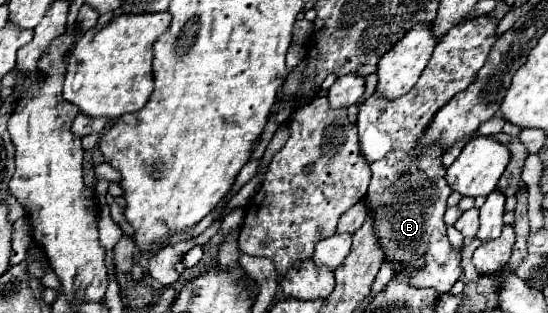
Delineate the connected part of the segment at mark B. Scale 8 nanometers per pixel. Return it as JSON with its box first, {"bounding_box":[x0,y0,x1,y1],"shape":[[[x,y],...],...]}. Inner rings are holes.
{"bounding_box":[356,17,498,293],"shape":[[[478,17],[454,27],[446,37],[440,39],[418,83],[406,95],[394,101],[372,95],[358,113],[356,127],[360,135],[360,153],[366,157],[372,169],[368,199],[376,215],[376,235],[380,237],[386,259],[420,269],[410,277],[410,285],[414,287],[434,287],[438,293],[446,293],[460,277],[462,257],[460,251],[450,245],[442,219],[446,199],[452,193],[444,179],[446,169],[442,167],[442,151],[426,149],[418,157],[414,147],[434,113],[456,93],[466,89],[470,81],[474,81],[490,47],[496,41],[496,25],[498,21]],[[402,173],[408,173],[406,181],[400,179]]]}

